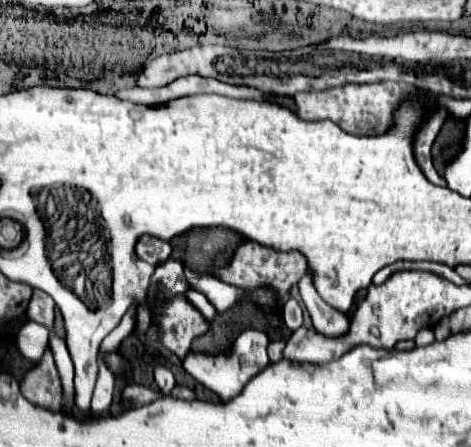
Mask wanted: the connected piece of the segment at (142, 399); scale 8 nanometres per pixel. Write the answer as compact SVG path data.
M131 383L131 385L127 385L127 387L123 389L123 401L131 403L131 407L149 405L151 401L155 401L155 399L159 399L159 397L163 397L161 391L151 391L151 389L147 389L147 387L143 387L143 385L135 385L135 383Z

